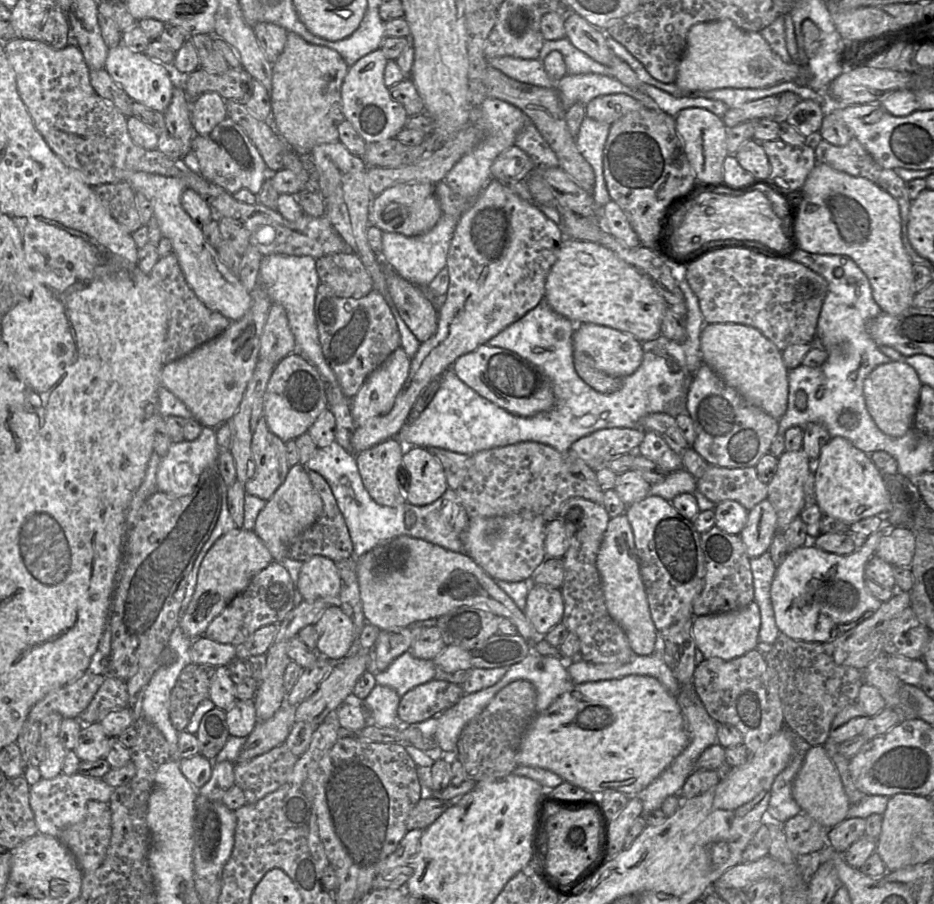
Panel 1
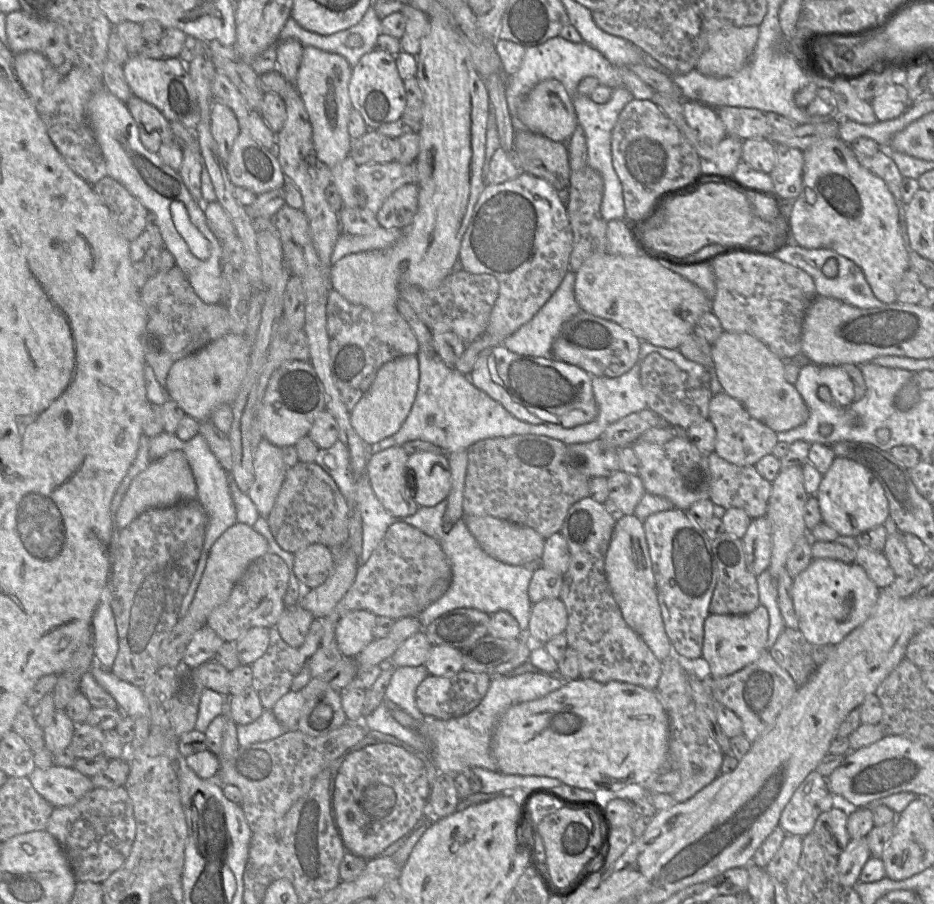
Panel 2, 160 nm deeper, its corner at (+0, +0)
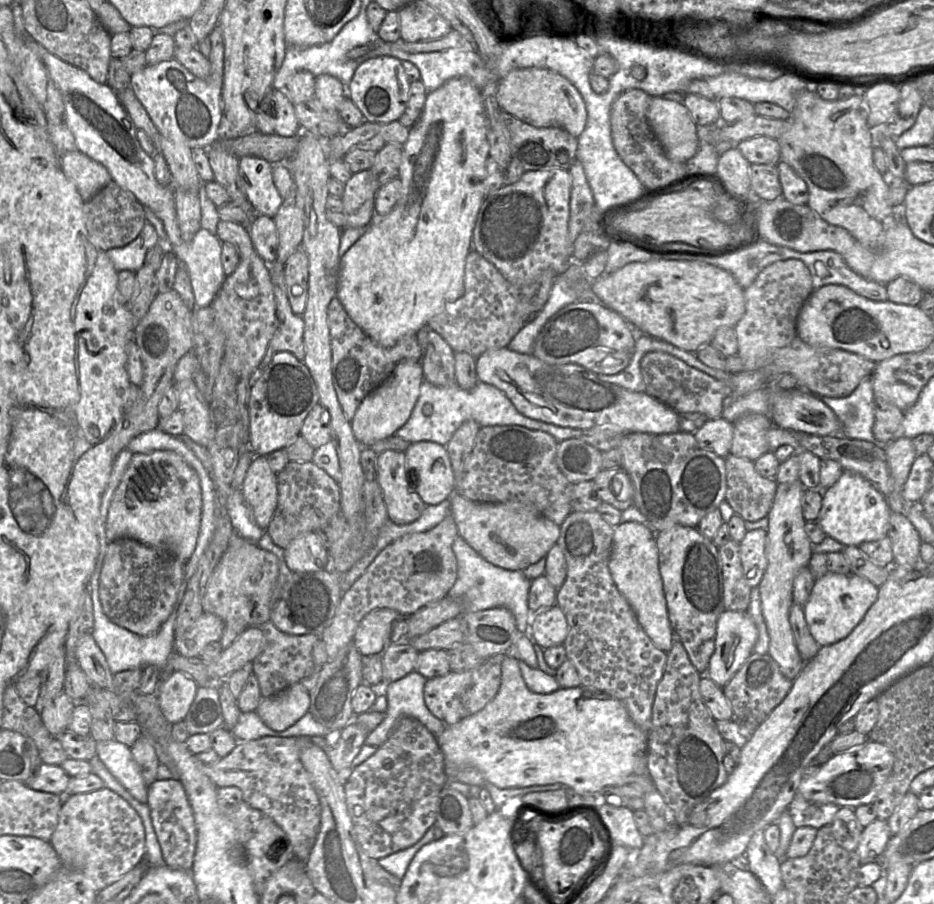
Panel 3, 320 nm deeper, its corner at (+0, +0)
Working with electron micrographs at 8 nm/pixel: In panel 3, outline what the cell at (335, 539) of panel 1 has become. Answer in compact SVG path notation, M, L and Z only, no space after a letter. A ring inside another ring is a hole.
M289 461L285 468L277 473L277 488L277 507L265 532L284 550L293 539L328 525L330 520L340 512L339 484L312 461Z

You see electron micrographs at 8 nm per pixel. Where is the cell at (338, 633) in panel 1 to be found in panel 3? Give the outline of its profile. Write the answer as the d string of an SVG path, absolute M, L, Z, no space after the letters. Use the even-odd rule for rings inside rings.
M390 608L371 611L359 623L352 644L362 656L381 655L389 644L392 625L399 616Z

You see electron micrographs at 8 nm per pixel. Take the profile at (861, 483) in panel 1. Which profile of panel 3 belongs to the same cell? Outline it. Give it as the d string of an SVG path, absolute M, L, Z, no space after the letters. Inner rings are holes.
M844 470L839 480L823 491L822 506L816 522L821 529L845 546L859 546L888 535L891 511L886 497L859 474Z

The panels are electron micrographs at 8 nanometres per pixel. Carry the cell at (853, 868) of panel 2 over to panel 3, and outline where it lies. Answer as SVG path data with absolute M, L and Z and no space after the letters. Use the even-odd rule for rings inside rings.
M876 818L865 826L855 850L861 860L861 864L866 861L880 859L891 837L890 828L886 820Z

